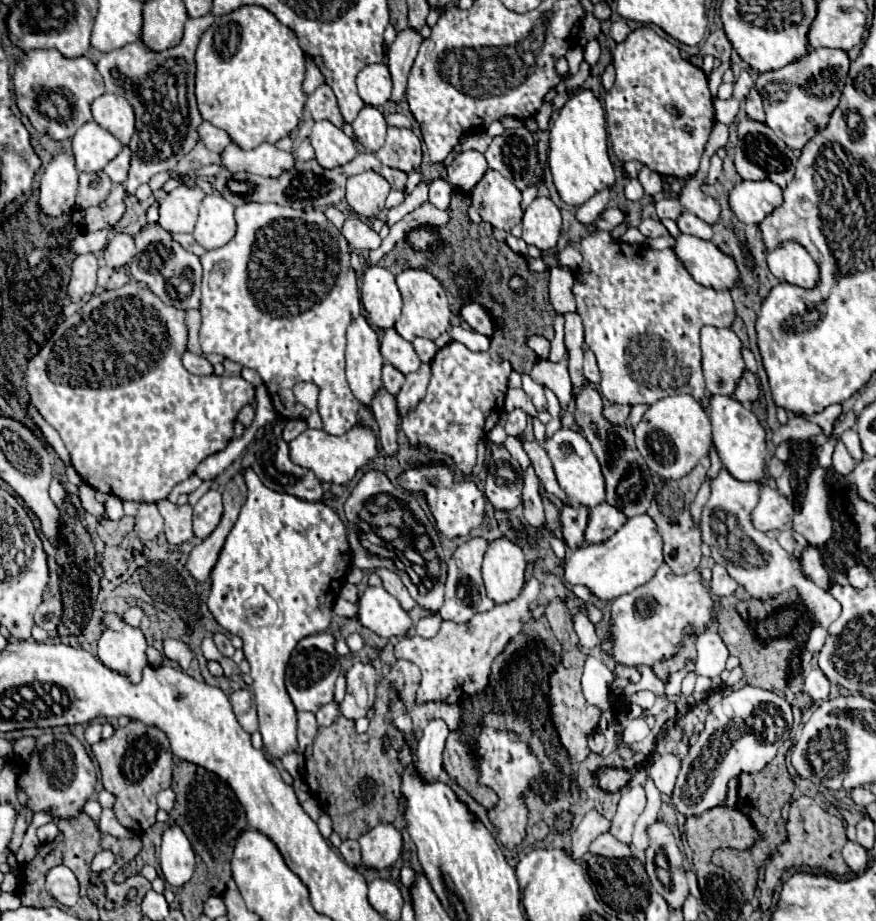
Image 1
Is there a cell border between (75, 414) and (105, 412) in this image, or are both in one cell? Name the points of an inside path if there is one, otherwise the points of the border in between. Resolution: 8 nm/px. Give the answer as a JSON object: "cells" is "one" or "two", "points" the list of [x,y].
{"cells":"one","points":[[103,426]]}

